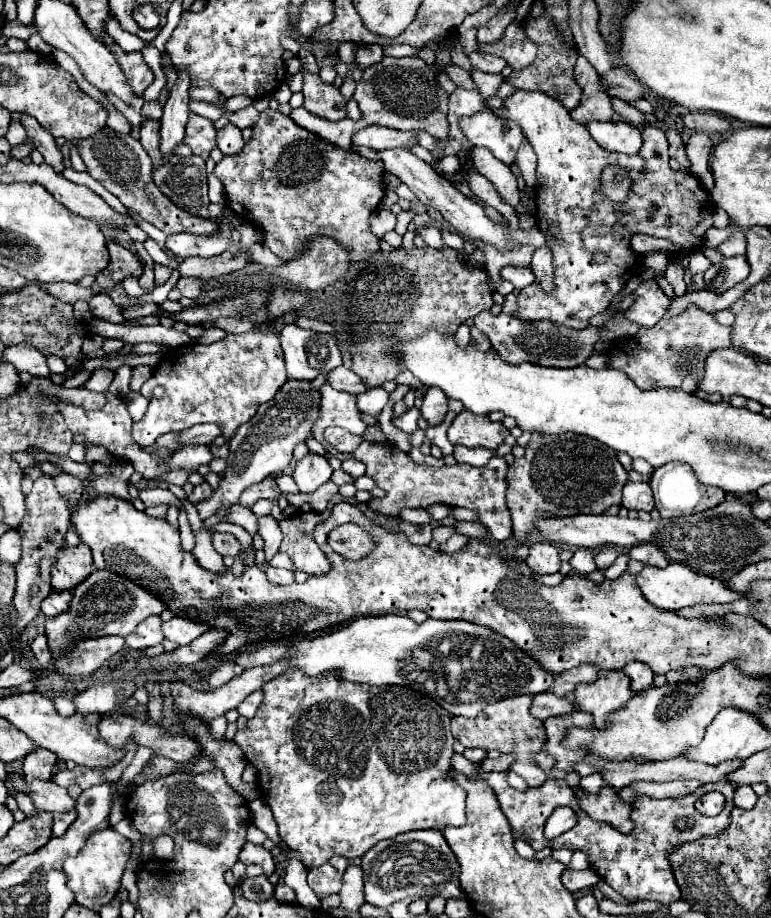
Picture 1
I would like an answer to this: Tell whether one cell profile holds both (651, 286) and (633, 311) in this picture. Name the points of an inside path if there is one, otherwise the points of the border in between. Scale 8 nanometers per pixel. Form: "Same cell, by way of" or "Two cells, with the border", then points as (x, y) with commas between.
Same cell, by way of (639, 311)

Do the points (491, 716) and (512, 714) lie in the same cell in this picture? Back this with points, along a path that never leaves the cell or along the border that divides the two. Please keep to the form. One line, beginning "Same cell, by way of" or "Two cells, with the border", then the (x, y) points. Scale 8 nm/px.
Same cell, by way of (505, 718)

